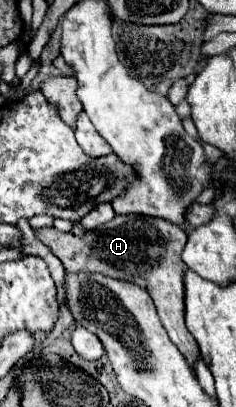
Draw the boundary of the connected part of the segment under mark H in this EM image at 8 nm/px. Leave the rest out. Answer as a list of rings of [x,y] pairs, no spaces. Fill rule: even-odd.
[[[116,215],[112,221],[102,225],[98,231],[84,231],[80,223],[72,227],[68,233],[60,233],[54,227],[46,227],[36,231],[38,239],[46,243],[54,255],[60,257],[64,267],[70,273],[102,273],[106,277],[124,279],[130,283],[136,283],[138,287],[146,289],[156,305],[156,311],[162,319],[162,325],[166,327],[170,339],[178,345],[178,349],[184,353],[186,361],[192,365],[198,357],[198,345],[190,331],[184,325],[184,263],[182,263],[182,249],[186,245],[186,231],[170,223],[166,219],[148,217],[148,215]],[[136,261],[158,261],[150,263],[146,269],[136,267]]]

